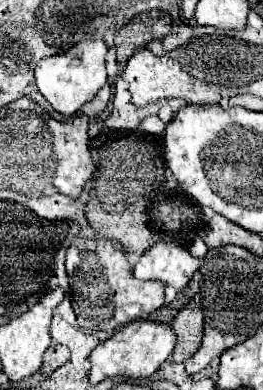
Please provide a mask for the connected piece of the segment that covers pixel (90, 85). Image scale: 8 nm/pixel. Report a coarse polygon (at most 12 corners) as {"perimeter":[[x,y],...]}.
{"perimeter":[[101,39],[35,67],[37,87],[71,117],[107,83]]}

